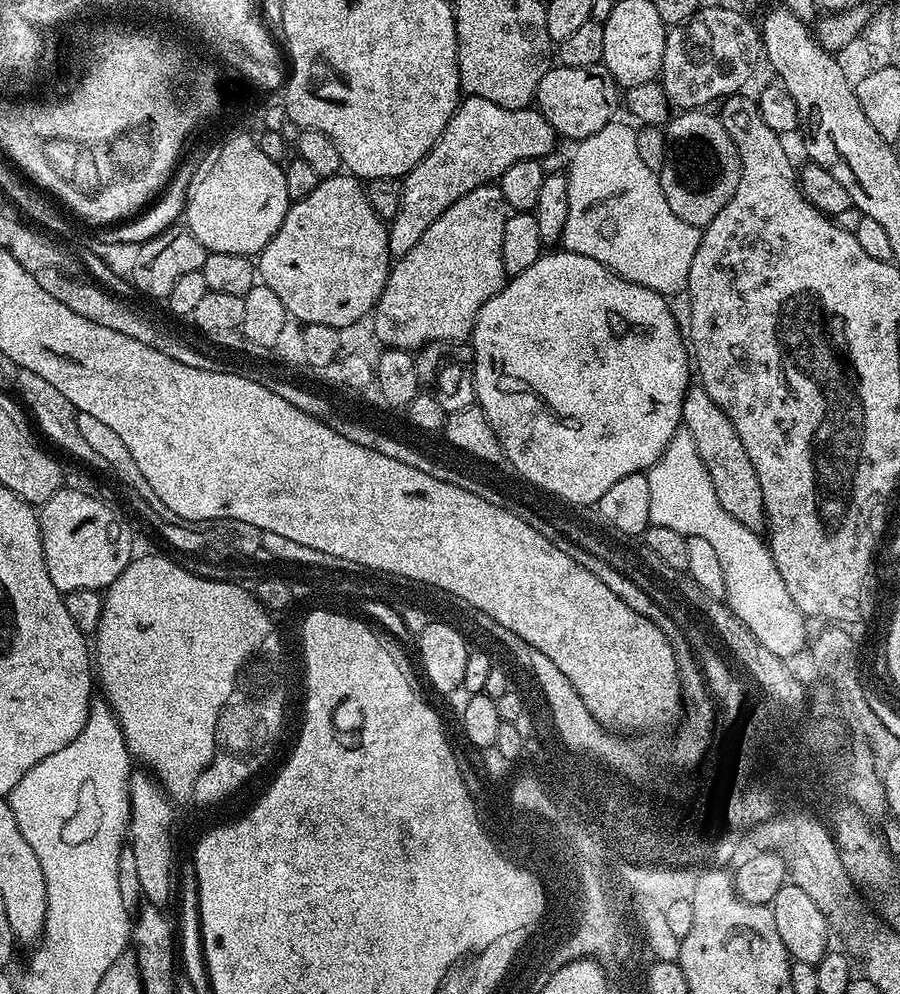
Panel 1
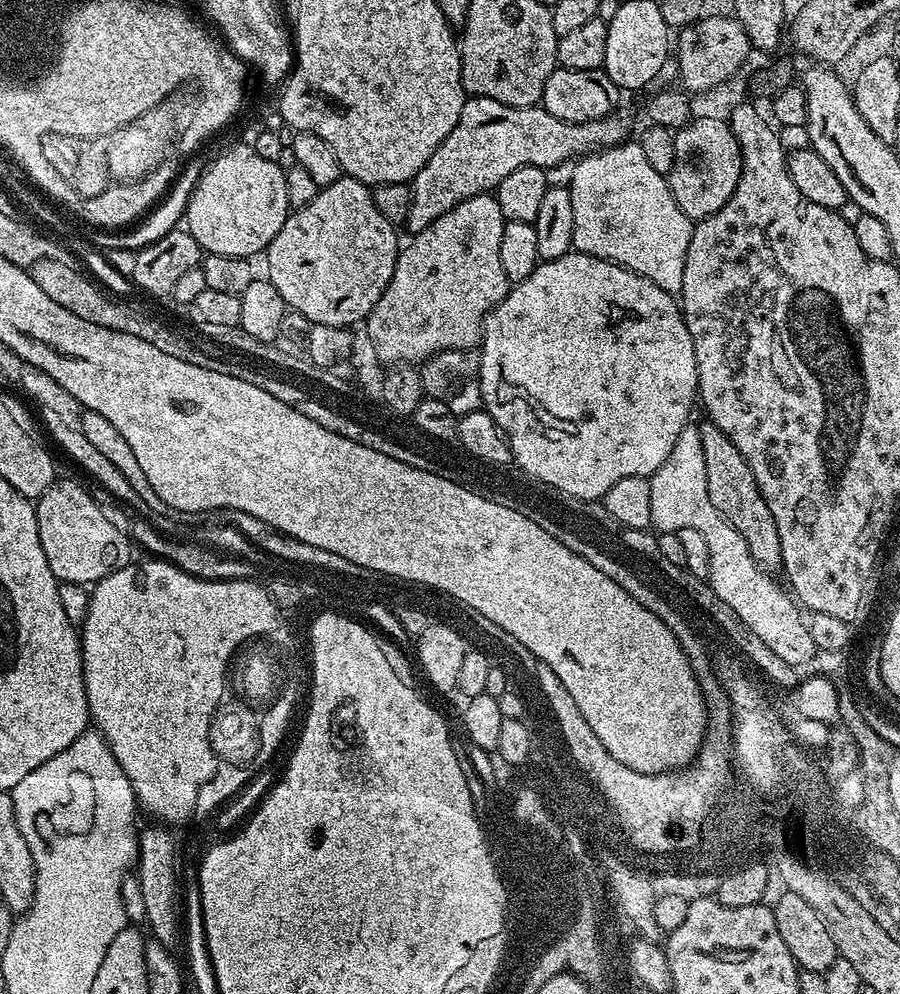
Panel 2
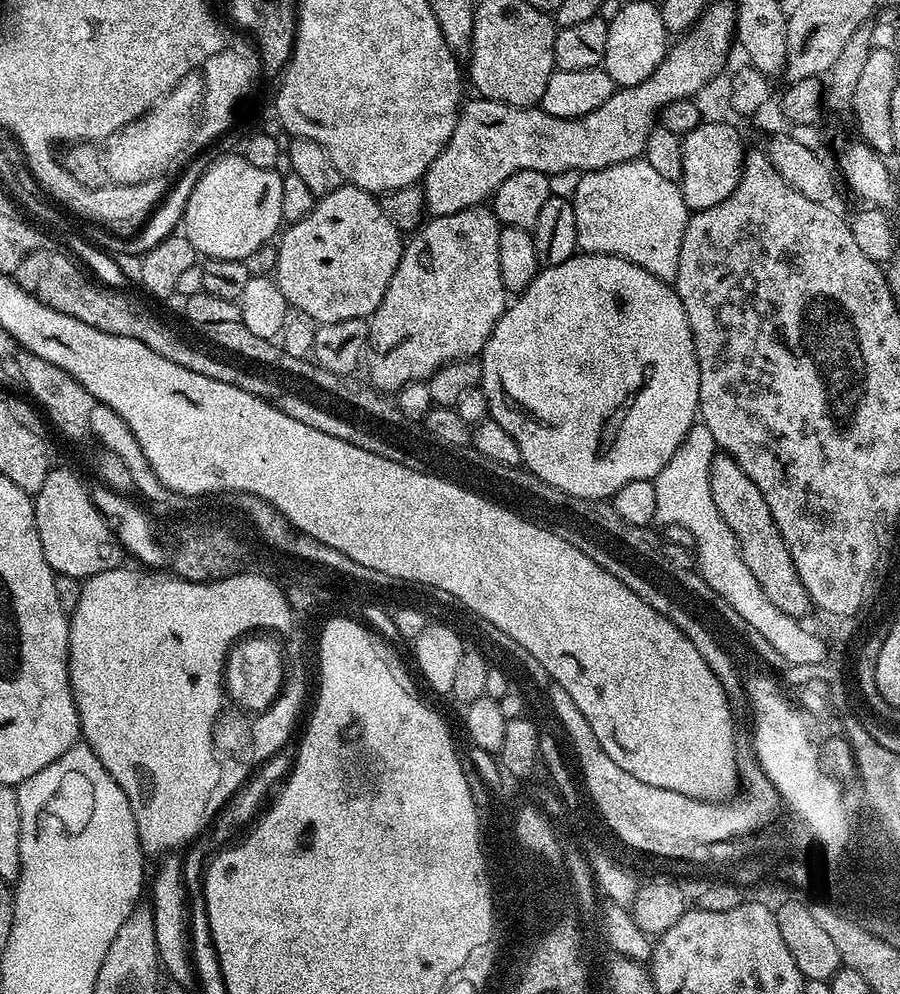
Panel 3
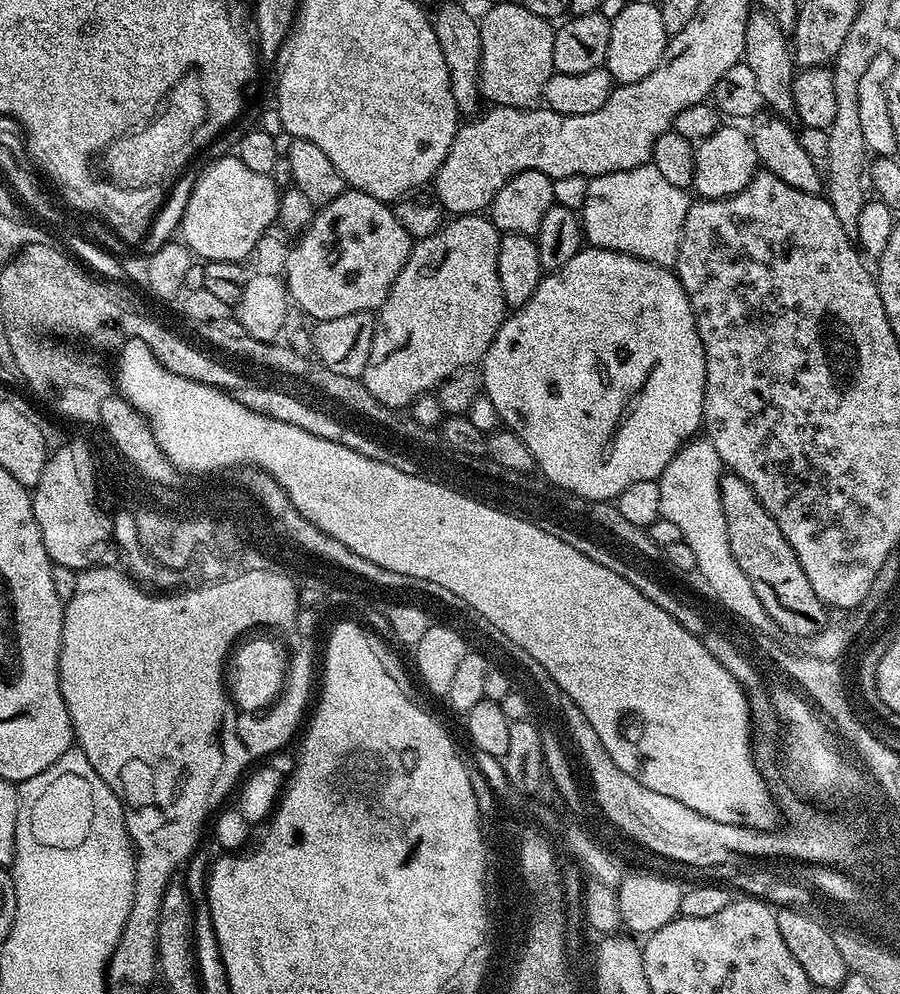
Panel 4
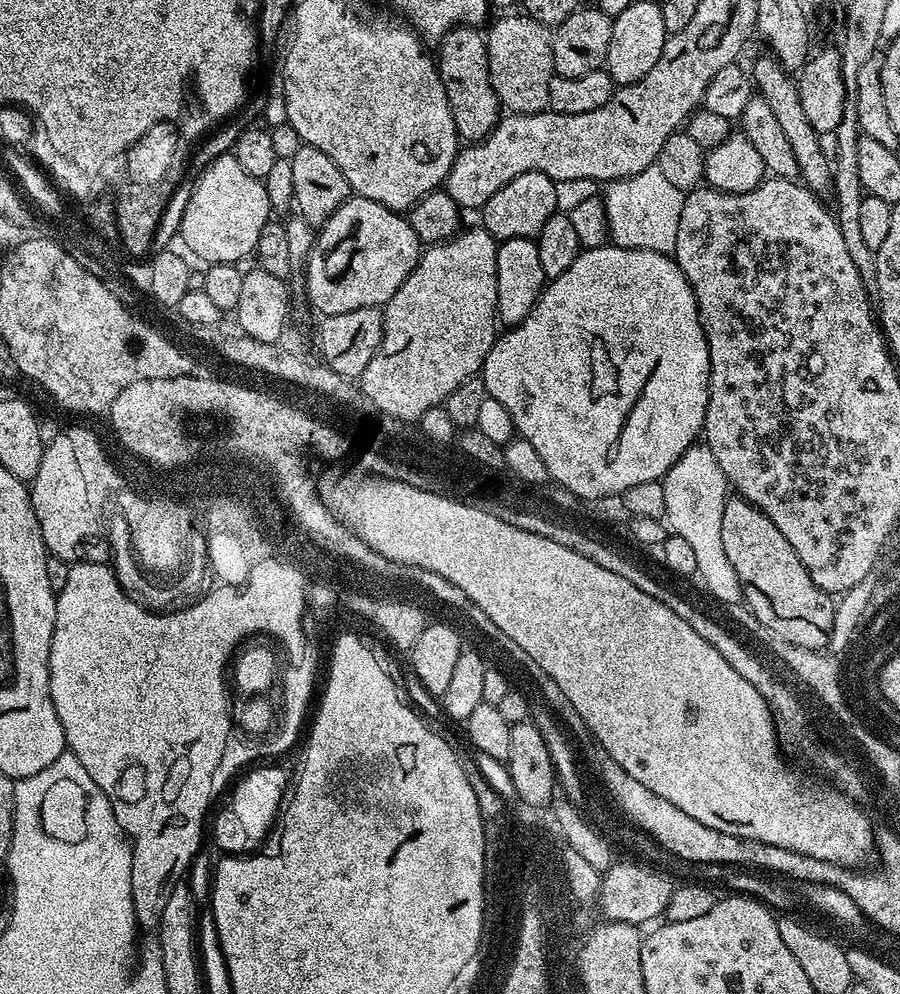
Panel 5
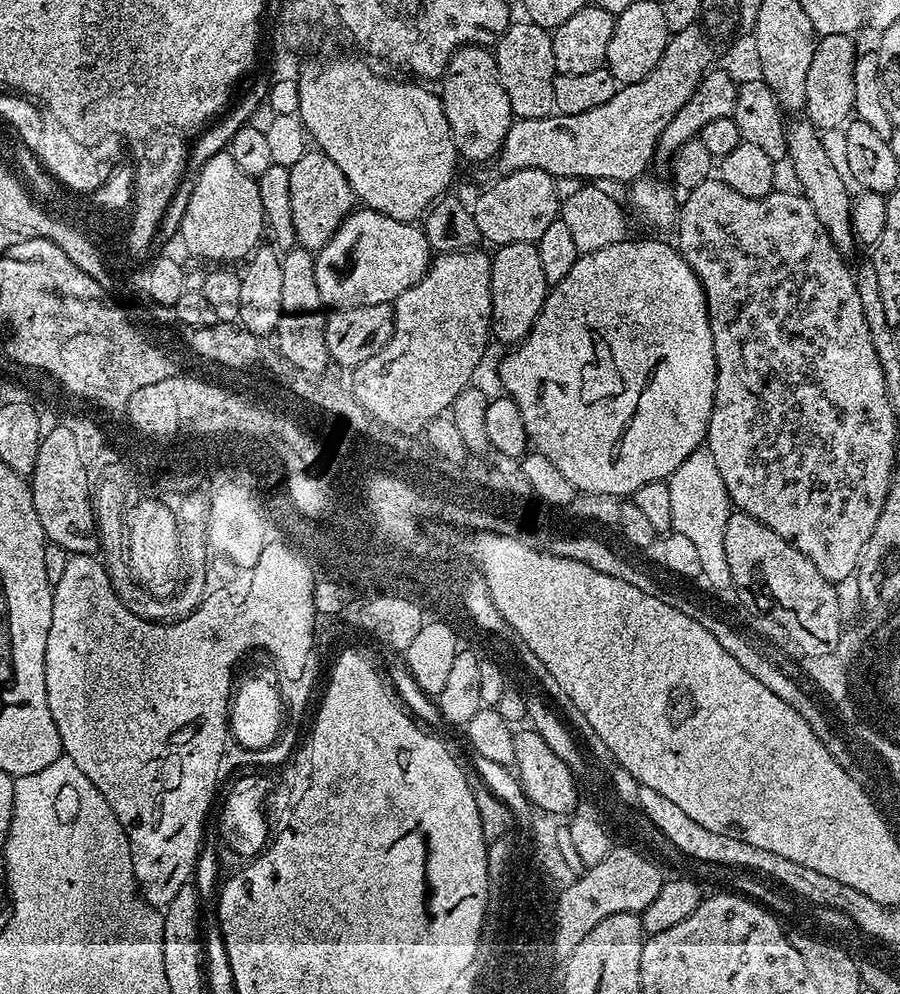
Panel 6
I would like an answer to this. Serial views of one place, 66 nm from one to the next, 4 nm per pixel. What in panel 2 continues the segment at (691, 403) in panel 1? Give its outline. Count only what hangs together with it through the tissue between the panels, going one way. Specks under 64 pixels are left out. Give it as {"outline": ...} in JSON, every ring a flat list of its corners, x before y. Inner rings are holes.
{"outline":[[711,422,699,425,702,438,702,458,706,458,706,490,710,490,710,502,714,502,714,510,722,514,722,518,750,546,750,554,754,562,765,572,775,573,782,565,782,542,778,542,778,526,774,523,774,514,770,514,770,506,766,506,766,498,762,498,762,490,758,490,758,482,754,482,754,474,750,474,750,466,746,466,746,458,738,454,738,446,730,442,722,430]]}

